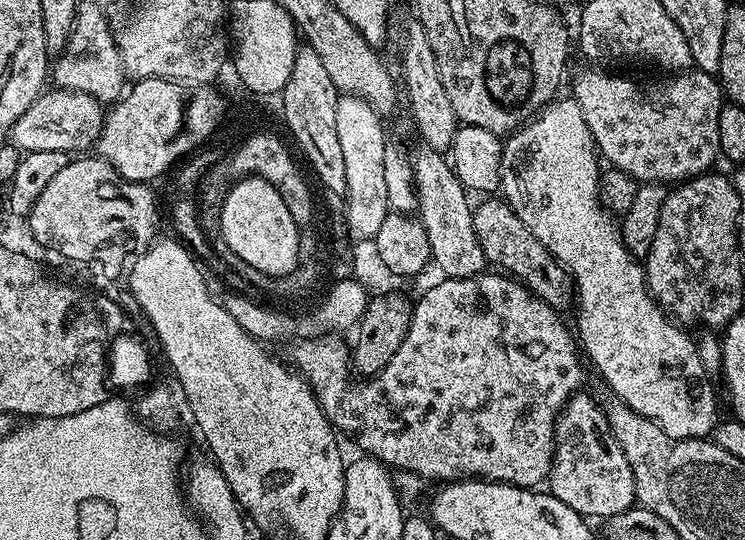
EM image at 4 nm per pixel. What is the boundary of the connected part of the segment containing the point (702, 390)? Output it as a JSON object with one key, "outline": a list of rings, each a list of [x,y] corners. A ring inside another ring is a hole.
{"outline":[[[561,98],[553,99],[552,103],[541,108],[533,119],[521,124],[515,132],[507,137],[500,157],[503,179],[506,181],[506,184],[512,187],[513,194],[520,199],[521,205],[519,204],[518,208],[520,215],[525,218],[536,216],[533,220],[530,220],[530,227],[532,233],[538,238],[538,242],[542,242],[542,246],[546,246],[546,250],[550,250],[550,254],[567,267],[572,277],[572,283],[574,285],[574,313],[576,312],[577,328],[575,328],[575,331],[578,333],[578,344],[582,349],[583,355],[587,357],[587,359],[588,356],[592,359],[593,364],[596,366],[597,370],[600,371],[601,378],[606,380],[609,386],[616,391],[613,393],[615,393],[619,399],[624,400],[626,404],[633,408],[638,414],[642,414],[646,418],[650,418],[654,421],[666,434],[670,434],[670,438],[674,438],[675,440],[698,440],[709,437],[718,423],[718,417],[716,417],[716,392],[712,389],[710,375],[702,366],[699,350],[697,348],[697,341],[693,339],[693,337],[688,337],[687,334],[684,333],[687,331],[685,331],[679,323],[669,319],[664,309],[657,304],[655,298],[648,292],[648,284],[644,280],[644,265],[637,259],[634,253],[624,245],[624,241],[620,239],[617,221],[615,219],[613,221],[611,220],[613,217],[610,215],[609,209],[605,207],[603,210],[596,210],[596,212],[600,212],[600,214],[596,214],[596,212],[594,212],[594,206],[598,206],[599,204],[588,199],[585,189],[580,190],[581,186],[590,188],[593,184],[593,178],[588,173],[591,171],[591,168],[598,163],[598,152],[596,148],[590,147],[579,134],[581,126],[578,125],[577,119],[583,114],[582,110],[576,105],[576,101],[571,98],[565,98],[565,100],[560,99]]]}

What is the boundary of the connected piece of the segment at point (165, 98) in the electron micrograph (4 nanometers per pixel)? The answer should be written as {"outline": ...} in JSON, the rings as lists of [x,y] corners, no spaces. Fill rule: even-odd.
{"outline":[[[168,79],[135,81],[105,115],[103,130],[96,143],[97,153],[112,165],[121,179],[133,183],[152,182],[170,166],[175,167],[191,155],[213,134],[224,114],[224,100],[214,89],[211,85],[189,86]]]}

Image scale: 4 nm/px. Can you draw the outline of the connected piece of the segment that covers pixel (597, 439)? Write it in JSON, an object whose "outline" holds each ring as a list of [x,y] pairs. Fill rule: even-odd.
{"outline":[[[584,390],[569,396],[568,403],[556,418],[552,468],[546,484],[551,495],[566,502],[570,510],[585,518],[621,516],[623,512],[632,511],[637,503],[630,462],[626,462],[622,446],[618,446],[618,438],[614,438],[610,430],[603,407],[599,403],[596,405]]]}

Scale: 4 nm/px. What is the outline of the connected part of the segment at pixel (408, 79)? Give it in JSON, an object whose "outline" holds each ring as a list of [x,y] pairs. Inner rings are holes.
{"outline":[[[412,22],[408,28],[408,37],[404,40],[404,49],[400,52],[400,72],[404,75],[404,84],[408,87],[408,108],[412,111],[412,120],[416,123],[416,132],[424,139],[425,149],[447,153],[458,127],[454,106],[442,86],[442,74],[438,74],[438,58],[430,50],[430,42],[419,22]]]}

